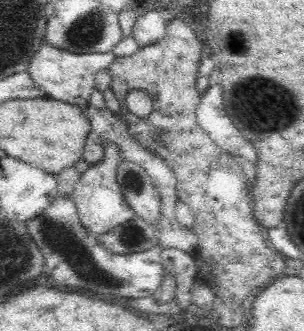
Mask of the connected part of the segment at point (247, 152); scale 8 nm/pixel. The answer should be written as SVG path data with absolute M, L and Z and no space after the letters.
M220 84L208 86L208 90L202 94L202 100L195 113L198 126L216 145L227 153L246 156L248 163L252 162L251 166L254 167L257 156L254 156L251 144L244 140L244 136L234 128L234 124L226 116Z

